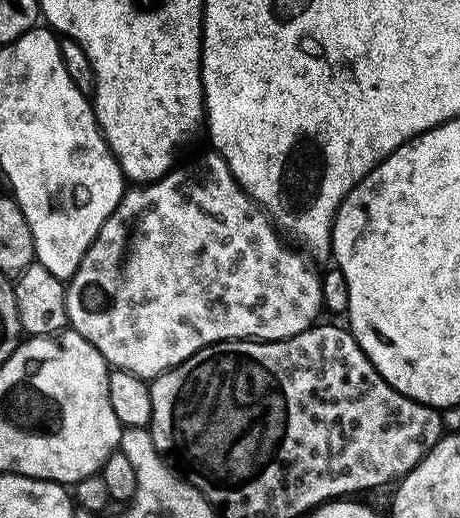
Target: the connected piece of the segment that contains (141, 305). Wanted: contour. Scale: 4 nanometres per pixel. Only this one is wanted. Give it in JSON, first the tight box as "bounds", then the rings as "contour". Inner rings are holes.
{"bounds":[66,150,323,378],"contour":[[[213,150],[207,152],[206,160],[186,164],[183,168],[175,166],[161,180],[131,187],[134,188],[131,192],[130,189],[123,191],[122,201],[98,231],[98,237],[84,254],[80,266],[74,269],[74,275],[69,277],[66,284],[66,319],[69,327],[79,332],[106,359],[111,369],[153,378],[192,358],[192,354],[201,348],[219,344],[221,340],[287,340],[315,327],[318,312],[323,311],[321,275],[310,269],[309,262],[300,253],[282,244],[281,238],[274,233],[275,225],[271,217],[239,186],[238,179],[231,174],[224,158]]]}

